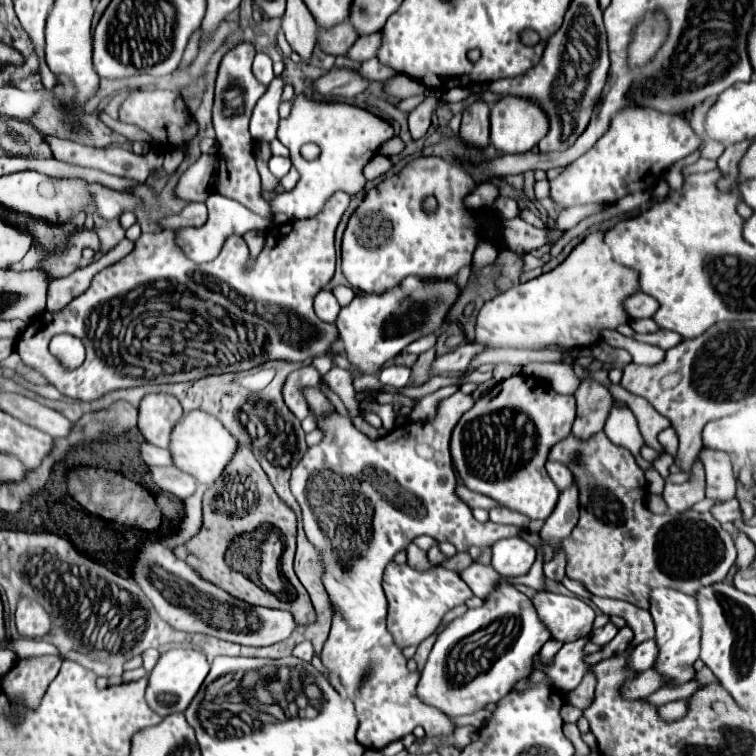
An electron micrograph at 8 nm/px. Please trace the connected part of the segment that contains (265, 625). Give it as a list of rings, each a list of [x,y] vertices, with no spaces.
[[[158,542],[142,544],[132,576],[134,582],[150,598],[156,612],[170,626],[182,632],[200,632],[244,646],[272,646],[290,638],[290,634],[296,630],[296,620],[290,612],[252,606],[244,600],[236,600],[220,586],[210,584],[208,580],[198,576],[198,572],[194,572],[184,560],[176,558],[170,548]]]

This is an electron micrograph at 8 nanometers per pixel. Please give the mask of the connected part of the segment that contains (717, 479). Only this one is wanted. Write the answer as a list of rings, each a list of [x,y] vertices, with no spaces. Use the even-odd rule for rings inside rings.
[[[704,448],[698,458],[702,460],[706,470],[706,498],[730,500],[736,494],[736,480],[732,476],[730,456]]]

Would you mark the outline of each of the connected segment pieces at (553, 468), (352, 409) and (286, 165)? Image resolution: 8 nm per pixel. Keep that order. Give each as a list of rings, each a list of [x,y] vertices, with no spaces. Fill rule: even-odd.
[[[548,462],[546,464],[546,470],[548,470],[548,474],[550,474],[550,478],[554,480],[554,484],[560,488],[560,490],[564,490],[564,488],[568,488],[572,482],[574,482],[574,476],[572,476],[572,472],[570,472],[570,468],[564,468],[564,464],[556,464],[556,462]]]
[[[332,366],[328,370],[328,374],[322,376],[322,380],[332,392],[336,392],[340,396],[340,400],[344,402],[344,406],[350,412],[350,418],[358,416],[358,402],[354,398],[356,392],[354,392],[354,386],[352,386],[352,376],[346,370],[342,370],[338,366]]]
[[[272,156],[270,158],[270,172],[280,180],[280,178],[284,178],[286,174],[288,174],[288,170],[290,170],[290,166],[292,166],[292,162],[290,162],[290,158],[282,158],[282,156]]]

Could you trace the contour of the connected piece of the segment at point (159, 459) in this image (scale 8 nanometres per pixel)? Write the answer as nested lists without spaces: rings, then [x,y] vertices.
[[[148,442],[140,446],[140,454],[148,466],[172,466],[172,454]]]

